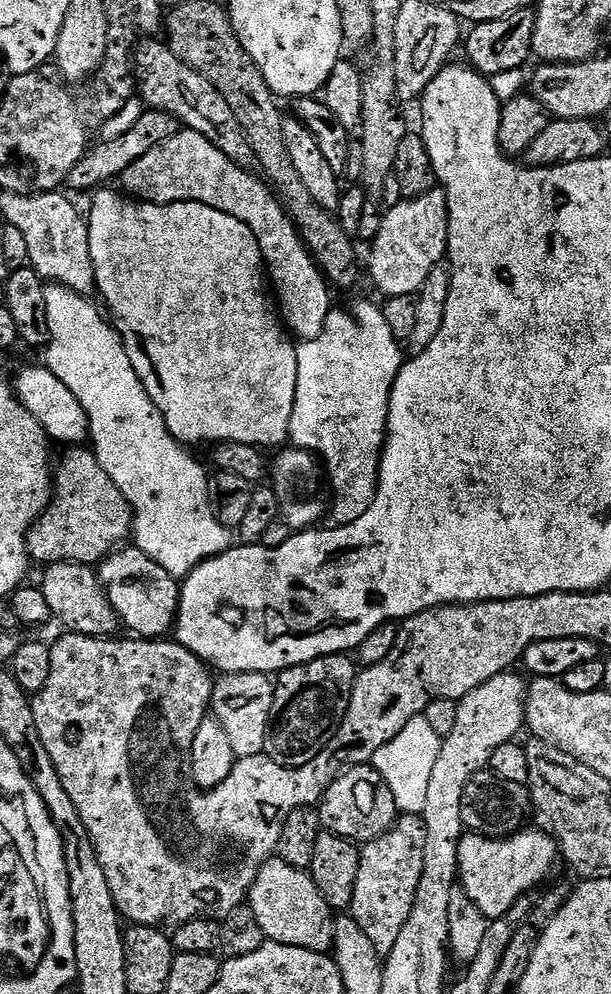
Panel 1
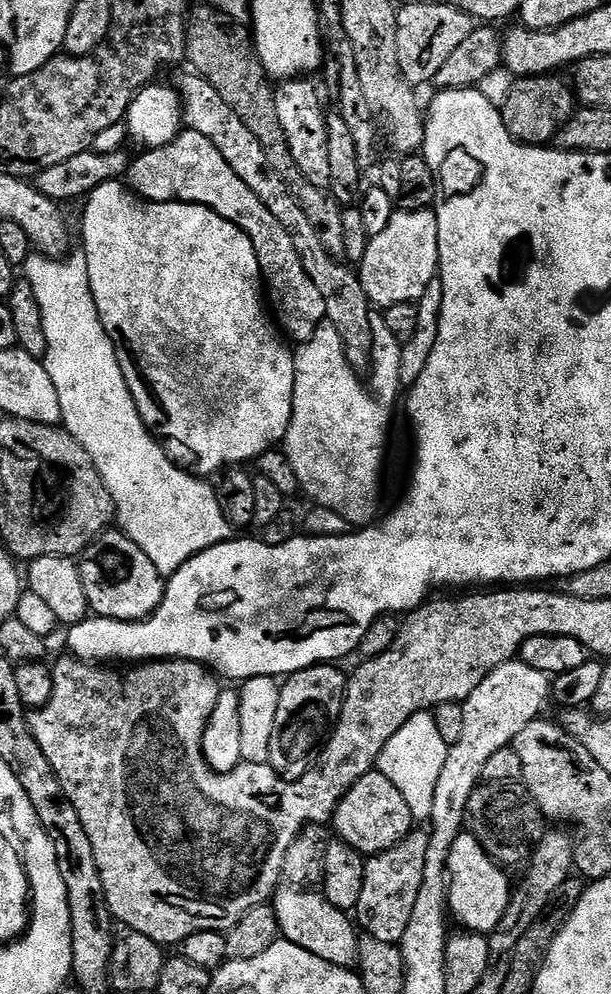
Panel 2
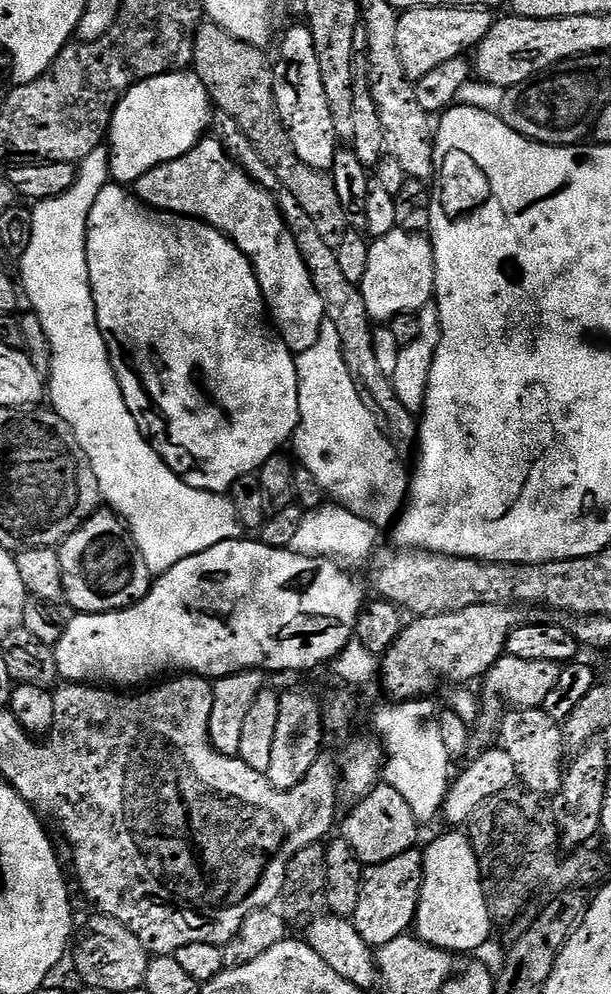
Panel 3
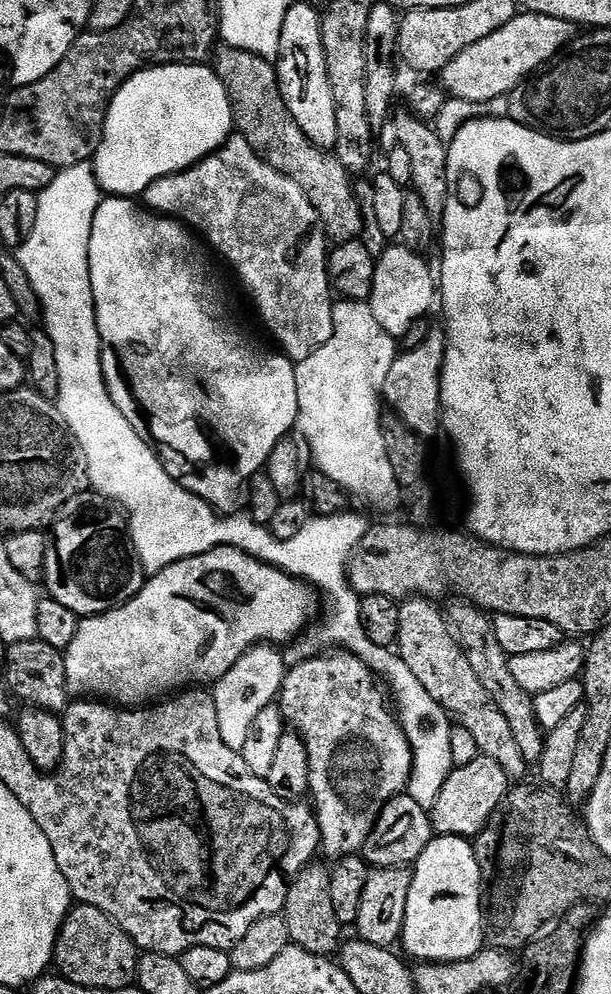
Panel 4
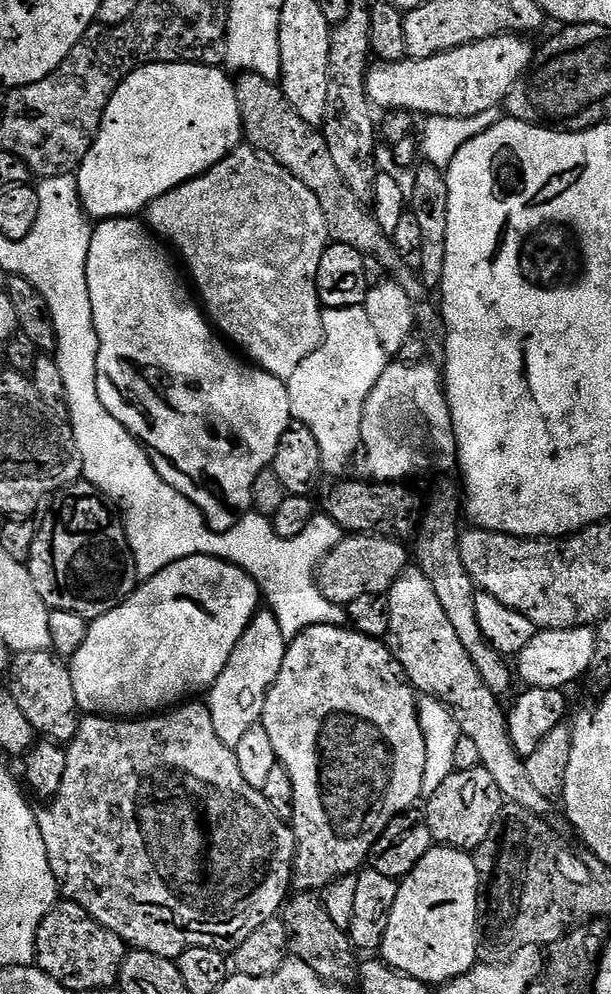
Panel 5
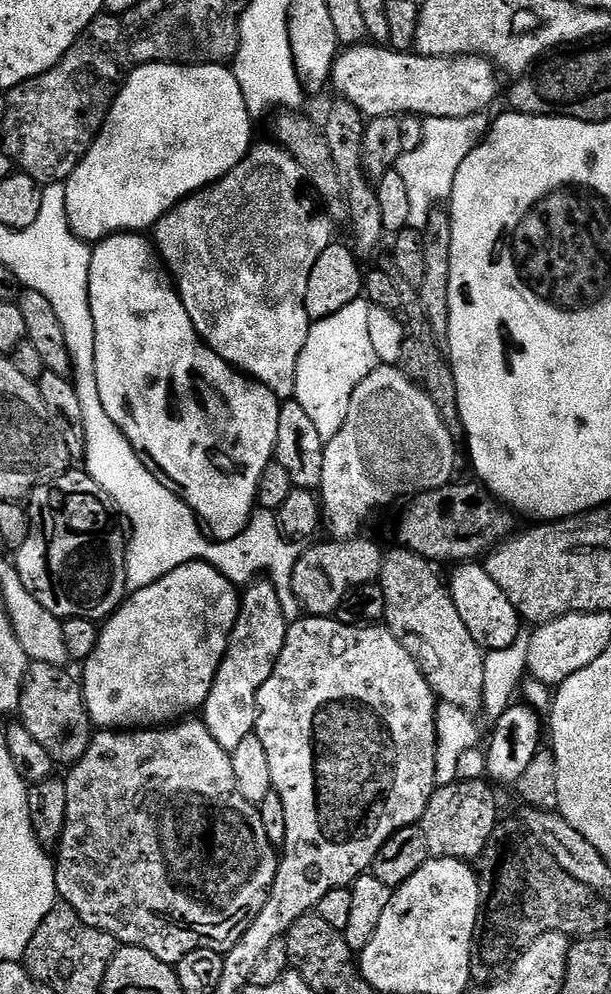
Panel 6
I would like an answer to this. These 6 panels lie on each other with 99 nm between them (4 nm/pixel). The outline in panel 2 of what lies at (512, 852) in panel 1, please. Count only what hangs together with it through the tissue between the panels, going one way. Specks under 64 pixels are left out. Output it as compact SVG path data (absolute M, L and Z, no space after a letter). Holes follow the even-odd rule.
M465 830L458 838L454 838L448 858L448 906L454 920L456 915L456 920L460 923L457 925L463 926L469 932L481 934L487 934L496 929L498 922L502 922L502 914L506 914L510 895L510 883L508 884L508 876L504 872L507 871L489 856L488 851L468 831Z

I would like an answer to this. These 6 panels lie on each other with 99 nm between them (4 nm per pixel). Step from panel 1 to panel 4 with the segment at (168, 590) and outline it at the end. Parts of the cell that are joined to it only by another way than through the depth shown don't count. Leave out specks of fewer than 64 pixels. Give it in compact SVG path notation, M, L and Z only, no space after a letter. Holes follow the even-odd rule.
M105 496L93 497L80 502L85 504L69 507L51 525L42 577L50 599L62 602L62 606L74 610L81 618L121 608L133 600L146 583L146 573L134 550L125 513Z

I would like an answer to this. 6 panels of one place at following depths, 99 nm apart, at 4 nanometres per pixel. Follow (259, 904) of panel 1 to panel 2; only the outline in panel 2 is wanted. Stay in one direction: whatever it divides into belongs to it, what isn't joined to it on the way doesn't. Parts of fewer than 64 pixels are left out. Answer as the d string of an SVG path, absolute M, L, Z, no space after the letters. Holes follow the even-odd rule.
M280 886L275 889L270 907L276 915L283 939L294 946L302 946L302 950L310 950L310 954L322 958L322 962L330 962L339 968L352 968L357 963L357 925L350 919L349 913L338 910L338 906L330 903L319 891Z

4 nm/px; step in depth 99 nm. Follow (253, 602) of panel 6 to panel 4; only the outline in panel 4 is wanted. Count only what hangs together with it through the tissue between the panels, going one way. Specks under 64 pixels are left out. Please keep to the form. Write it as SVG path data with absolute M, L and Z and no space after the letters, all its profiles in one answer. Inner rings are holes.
M257 644L242 654L235 666L216 681L214 695L218 710L218 730L222 730L222 742L226 742L230 750L240 752L242 746L246 746L246 737L250 735L250 725L254 723L254 718L258 718L266 706L277 703L285 671L284 652L279 647Z

